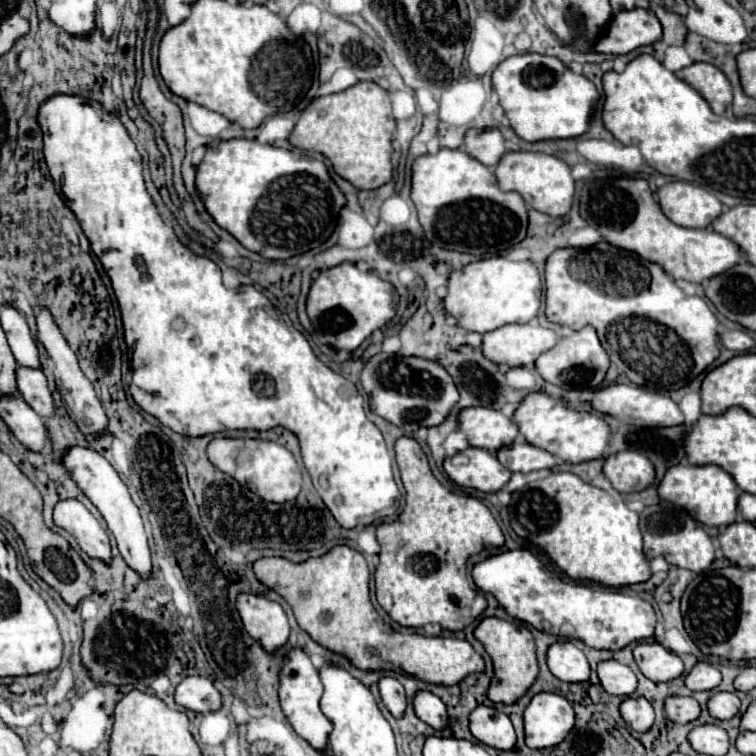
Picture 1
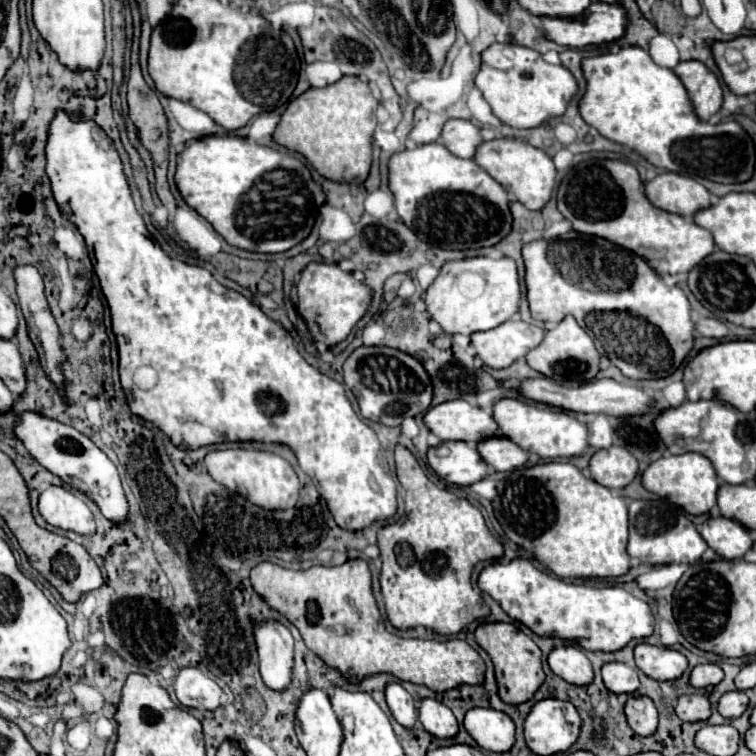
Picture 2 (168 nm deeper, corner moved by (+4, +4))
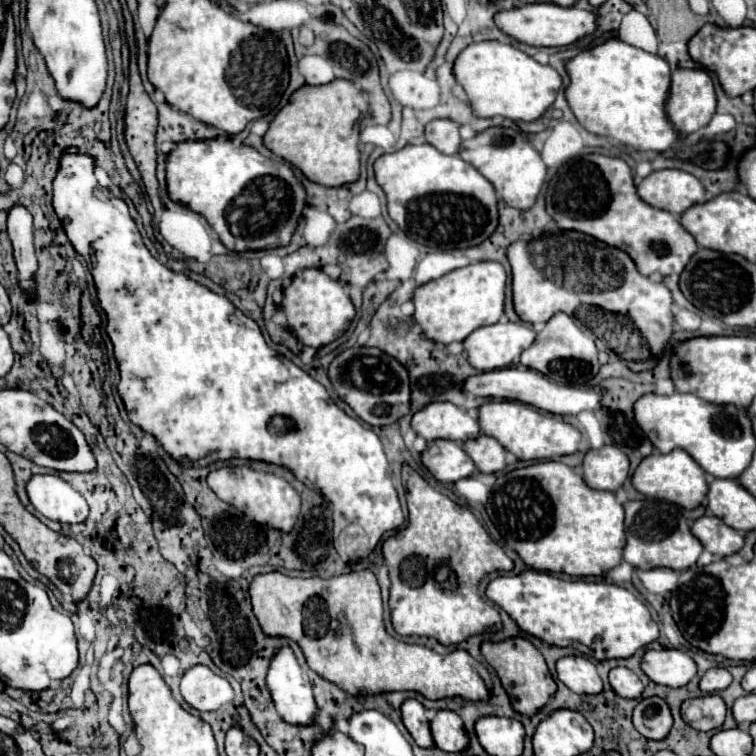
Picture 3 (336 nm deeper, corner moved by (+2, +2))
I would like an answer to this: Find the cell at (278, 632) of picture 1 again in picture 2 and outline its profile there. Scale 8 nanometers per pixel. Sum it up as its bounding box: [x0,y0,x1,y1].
[254,622,294,690]

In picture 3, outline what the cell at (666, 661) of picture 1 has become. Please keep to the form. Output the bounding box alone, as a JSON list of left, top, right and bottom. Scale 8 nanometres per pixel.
[642,650,696,688]

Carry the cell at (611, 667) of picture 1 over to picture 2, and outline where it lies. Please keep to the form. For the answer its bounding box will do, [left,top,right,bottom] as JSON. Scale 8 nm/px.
[602,662,640,694]

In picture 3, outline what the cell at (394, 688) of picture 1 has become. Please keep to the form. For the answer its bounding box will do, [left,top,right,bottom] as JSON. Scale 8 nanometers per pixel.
[402,698,434,748]

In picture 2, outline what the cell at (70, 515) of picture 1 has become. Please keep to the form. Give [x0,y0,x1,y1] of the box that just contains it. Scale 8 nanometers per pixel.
[38,486,96,536]

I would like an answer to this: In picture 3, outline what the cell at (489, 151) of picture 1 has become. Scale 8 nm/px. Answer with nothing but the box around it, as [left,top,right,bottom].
[424,120,460,154]

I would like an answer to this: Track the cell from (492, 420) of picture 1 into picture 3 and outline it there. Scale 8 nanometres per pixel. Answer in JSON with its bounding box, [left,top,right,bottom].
[410,402,480,442]

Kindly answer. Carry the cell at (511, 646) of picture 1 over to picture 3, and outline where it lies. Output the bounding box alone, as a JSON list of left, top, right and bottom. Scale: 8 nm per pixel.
[482,638,556,716]

